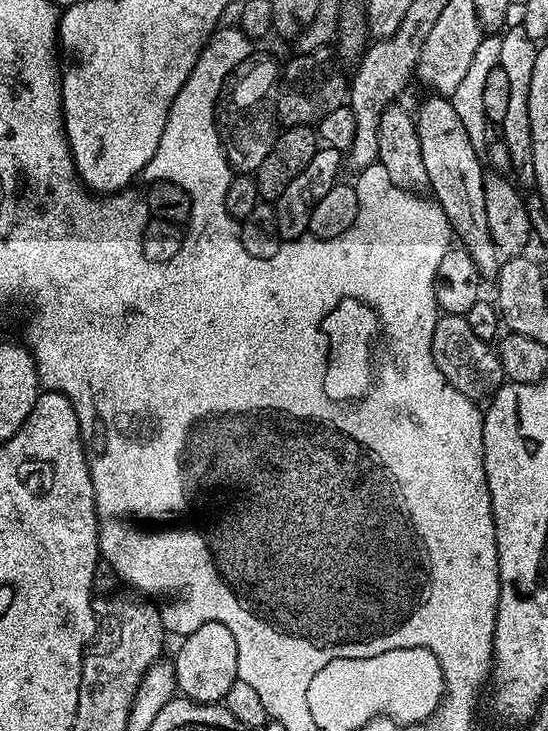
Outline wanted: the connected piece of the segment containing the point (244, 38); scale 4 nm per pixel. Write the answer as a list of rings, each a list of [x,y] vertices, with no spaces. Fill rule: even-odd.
[[[221,26],[213,32],[190,78],[186,80],[186,86],[182,86],[178,98],[174,100],[174,106],[170,108],[166,130],[162,130],[162,142],[158,142],[154,158],[146,162],[143,179],[156,180],[152,182],[171,186],[173,189],[181,188],[188,204],[193,200],[196,200],[196,204],[226,204],[226,192],[216,192],[216,176],[232,180],[234,169],[229,164],[224,144],[220,141],[216,103],[220,100],[220,91],[228,81],[228,75],[251,58],[254,51],[252,44],[253,37],[245,34],[239,26]],[[208,172],[212,172],[212,180],[208,180]],[[208,192],[212,192],[212,200],[208,200]]]

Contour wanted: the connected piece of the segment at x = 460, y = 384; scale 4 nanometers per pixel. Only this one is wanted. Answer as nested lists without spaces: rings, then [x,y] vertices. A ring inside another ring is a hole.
[[[441,315],[434,326],[434,338],[432,339],[432,353],[438,370],[466,398],[477,402],[487,401],[495,396],[498,389],[506,382],[506,377],[500,360],[496,357],[495,347],[489,341],[478,338],[474,330],[470,330],[470,322],[466,322],[463,316]]]

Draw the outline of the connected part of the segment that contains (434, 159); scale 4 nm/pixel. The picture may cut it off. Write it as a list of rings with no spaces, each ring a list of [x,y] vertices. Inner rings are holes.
[[[432,94],[420,109],[415,109],[414,119],[418,142],[422,146],[423,179],[428,179],[433,192],[431,195],[446,214],[455,239],[467,250],[470,258],[474,258],[474,266],[478,266],[481,281],[495,281],[498,253],[490,238],[490,226],[486,222],[486,168],[481,153],[476,153],[477,145],[470,134],[466,134],[462,118],[454,114],[451,99]]]

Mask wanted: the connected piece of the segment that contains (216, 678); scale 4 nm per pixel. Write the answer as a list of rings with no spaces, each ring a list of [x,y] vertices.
[[[203,623],[181,642],[173,661],[177,691],[185,698],[198,704],[221,703],[236,679],[239,679],[238,648],[234,634],[222,623]]]

